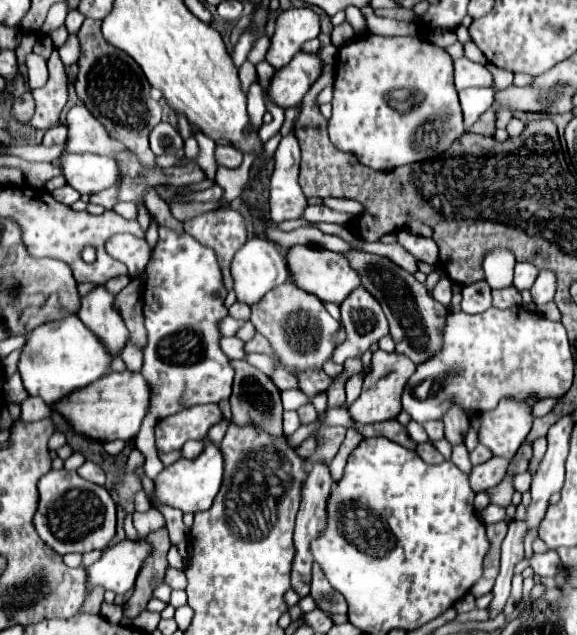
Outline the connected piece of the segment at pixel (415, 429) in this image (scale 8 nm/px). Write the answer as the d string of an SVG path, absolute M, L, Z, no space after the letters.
M410 421L406 429L408 429L408 433L410 433L410 437L412 437L414 441L418 441L418 443L426 443L426 441L428 441L428 435L424 433L424 427L422 427L420 423Z

